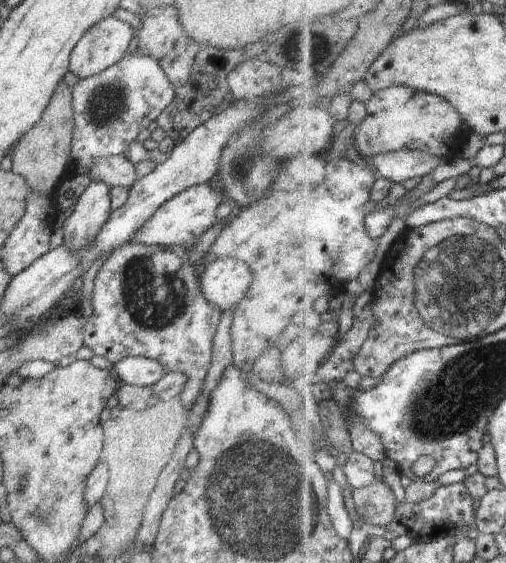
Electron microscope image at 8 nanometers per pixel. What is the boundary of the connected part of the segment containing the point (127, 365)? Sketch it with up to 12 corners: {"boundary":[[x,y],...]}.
{"boundary":[[128,356],[113,365],[119,383],[152,386],[163,378],[159,361]]}

